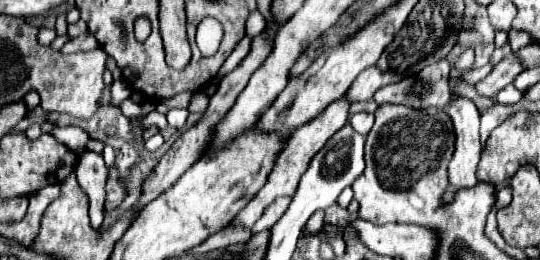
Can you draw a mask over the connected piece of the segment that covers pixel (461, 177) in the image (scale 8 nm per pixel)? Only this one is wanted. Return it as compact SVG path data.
M452 96L452 100L448 102L448 114L456 130L456 152L448 166L450 190L444 196L446 200L450 200L458 188L474 186L478 182L476 164L480 160L480 150L482 150L478 138L480 112L476 104L464 96Z

